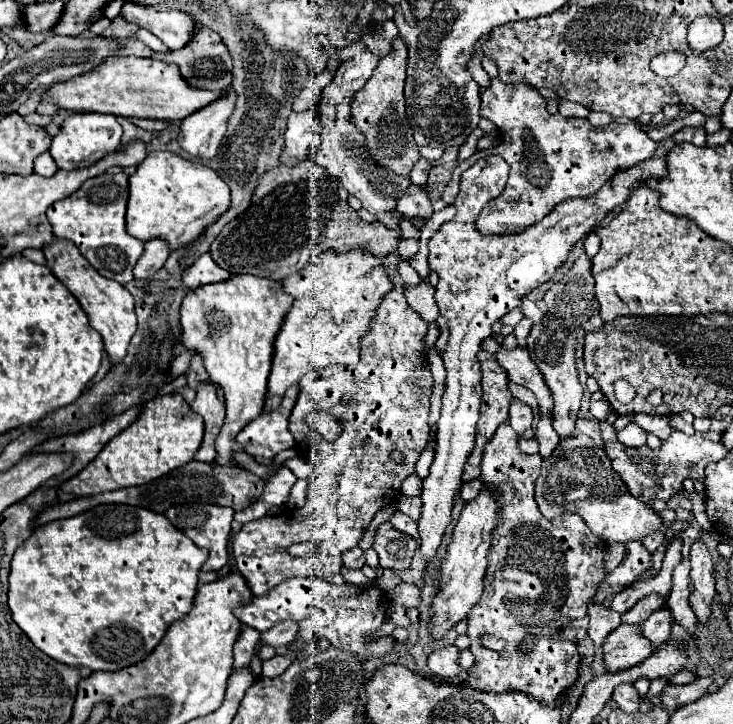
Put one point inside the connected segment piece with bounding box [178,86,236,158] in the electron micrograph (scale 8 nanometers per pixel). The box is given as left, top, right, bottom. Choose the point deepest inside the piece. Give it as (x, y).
(200, 134)

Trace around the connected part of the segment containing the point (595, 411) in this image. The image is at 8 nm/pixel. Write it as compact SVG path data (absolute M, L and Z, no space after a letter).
M592 400L590 402L590 414L594 418L598 418L600 422L606 420L606 412L608 412L608 402L606 400Z

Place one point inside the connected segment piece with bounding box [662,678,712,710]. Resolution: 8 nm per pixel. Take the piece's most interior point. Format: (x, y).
(673, 696)

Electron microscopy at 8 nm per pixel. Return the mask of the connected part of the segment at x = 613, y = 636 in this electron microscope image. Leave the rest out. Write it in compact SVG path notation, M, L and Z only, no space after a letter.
M618 626L606 636L602 644L604 652L604 666L608 672L620 672L644 662L652 652L650 640L646 640L638 626Z

